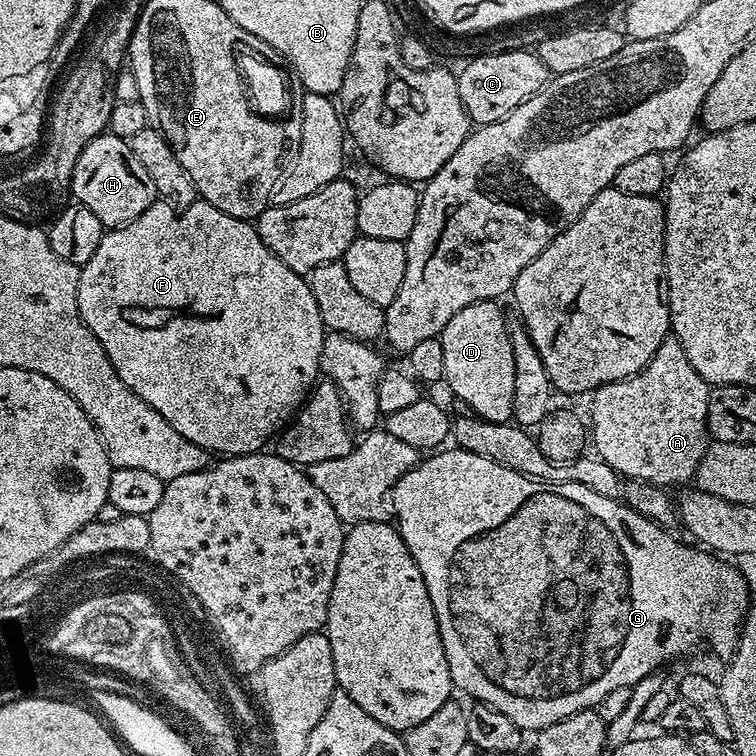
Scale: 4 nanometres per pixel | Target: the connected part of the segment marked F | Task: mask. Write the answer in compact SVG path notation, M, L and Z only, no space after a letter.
M201 199L179 211L166 203L157 202L129 224L105 231L102 242L98 242L98 250L94 250L94 258L80 268L78 310L94 338L102 342L102 350L106 350L118 378L122 378L122 382L126 382L126 386L142 398L142 402L158 410L158 414L162 414L162 418L166 418L166 422L170 422L182 438L194 442L209 454L220 452L216 454L221 457L244 456L247 452L261 451L267 445L264 443L268 439L269 443L296 415L321 375L320 355L326 329L307 279L287 268L268 249L266 242L262 242L249 221L222 214L218 206L210 206Z

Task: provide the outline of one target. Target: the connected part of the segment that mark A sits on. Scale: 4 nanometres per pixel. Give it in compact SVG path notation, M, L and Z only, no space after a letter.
M674 338L664 340L654 358L650 358L650 362L646 362L638 374L604 384L591 393L590 444L596 447L595 455L608 463L621 478L641 480L665 490L671 489L671 484L687 485L695 477L698 462L704 457L710 443L709 391L708 381L698 374L698 370L694 370L694 366L690 366L690 358L686 358L686 350L682 350L679 342Z

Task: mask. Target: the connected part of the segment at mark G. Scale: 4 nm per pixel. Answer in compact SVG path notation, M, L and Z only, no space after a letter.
M455 446L449 447L449 452L445 450L437 451L429 458L421 459L420 463L412 468L392 487L390 493L390 505L396 511L395 527L399 528L400 536L406 542L406 546L410 550L410 554L414 558L414 562L418 566L418 570L422 570L422 578L426 582L426 590L430 594L430 602L434 606L434 614L438 618L438 630L442 638L442 646L446 650L446 662L450 666L450 678L453 685L457 689L460 688L468 696L473 696L473 701L489 704L494 710L498 710L502 714L506 714L506 718L510 718L510 722L514 722L522 730L539 730L550 726L554 722L558 722L562 718L566 718L575 712L581 712L583 708L595 709L596 703L602 698L606 698L606 694L610 694L610 690L618 690L619 688L631 688L633 684L642 682L642 678L646 678L646 674L663 669L667 660L672 660L675 656L680 656L683 652L688 652L695 646L699 640L712 640L712 648L718 655L723 658L731 657L736 650L736 643L740 641L740 629L744 623L744 617L747 613L750 603L748 597L748 584L744 581L744 576L735 568L735 563L729 562L724 558L717 558L713 553L707 550L701 550L699 547L693 546L691 543L683 544L676 536L671 536L669 529L648 517L644 517L640 513L636 513L630 506L621 503L620 500L614 498L606 498L602 494L580 494L584 496L575 496L575 491L560 490L564 492L540 492L542 488L541 481L533 480L531 476L524 476L521 472L510 470L506 466L496 464L490 458L482 458L478 454L470 454Z

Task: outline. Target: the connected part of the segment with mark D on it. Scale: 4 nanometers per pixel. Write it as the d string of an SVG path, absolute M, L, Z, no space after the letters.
M483 300L466 306L466 310L458 310L446 322L438 339L442 342L442 350L446 361L443 383L468 407L467 411L474 416L480 416L490 422L509 423L512 417L514 402L515 372L514 352L511 350L510 324L504 321L504 312L495 300Z

